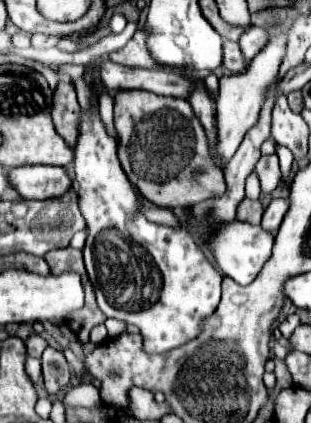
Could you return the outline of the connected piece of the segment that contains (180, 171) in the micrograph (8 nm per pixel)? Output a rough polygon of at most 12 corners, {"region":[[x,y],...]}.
{"region":[[114,98],[118,158],[162,208],[224,194],[184,98]]}

